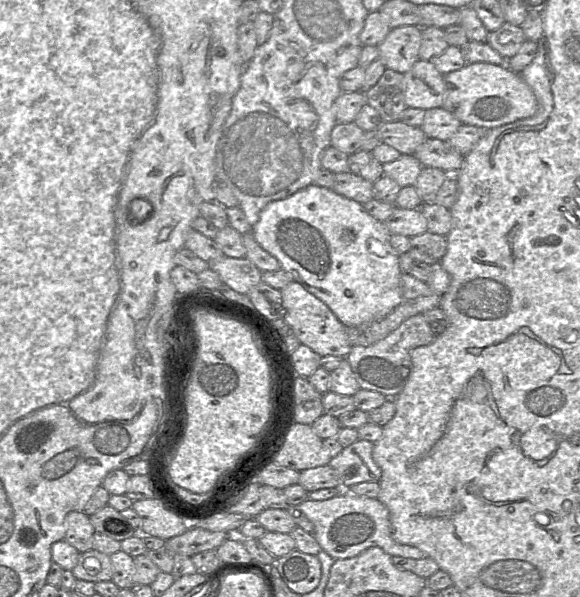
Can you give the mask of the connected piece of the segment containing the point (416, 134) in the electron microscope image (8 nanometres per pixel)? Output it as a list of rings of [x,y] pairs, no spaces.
[[[401,121],[381,122],[375,130],[382,143],[404,155],[413,155],[427,139],[420,127],[409,126]]]

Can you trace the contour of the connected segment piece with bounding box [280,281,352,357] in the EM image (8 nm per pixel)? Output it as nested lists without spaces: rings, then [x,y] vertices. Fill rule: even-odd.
[[[294,281],[283,287],[280,292],[285,309],[284,321],[301,344],[306,345],[321,357],[328,355],[346,357],[350,353],[352,346],[348,340],[346,326],[325,303]]]

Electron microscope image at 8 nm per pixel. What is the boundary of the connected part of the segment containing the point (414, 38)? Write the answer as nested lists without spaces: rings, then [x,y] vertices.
[[[411,25],[393,28],[377,46],[379,58],[387,69],[404,74],[420,59],[421,43],[422,28]]]

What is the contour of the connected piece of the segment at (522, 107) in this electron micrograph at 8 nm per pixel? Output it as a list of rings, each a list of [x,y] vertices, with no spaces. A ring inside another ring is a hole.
[[[466,64],[459,70],[445,74],[444,83],[443,108],[465,125],[488,130],[532,117],[538,110],[538,102],[531,88],[520,74],[513,72],[505,64]]]

